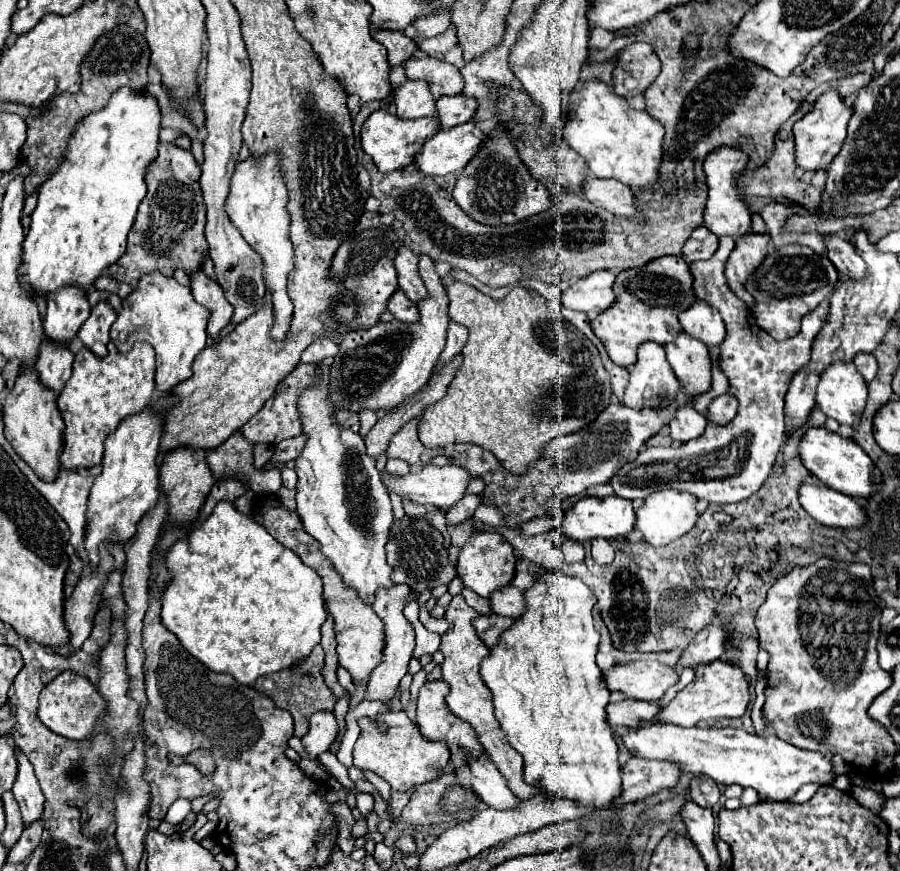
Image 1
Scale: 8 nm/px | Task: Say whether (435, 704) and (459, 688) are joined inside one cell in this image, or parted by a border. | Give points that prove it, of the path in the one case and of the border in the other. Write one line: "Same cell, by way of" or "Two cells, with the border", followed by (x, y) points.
Two cells, with the border (442, 679), (448, 684), (447, 708), (457, 718), (468, 722), (473, 727), (479, 742), (484, 746), (488, 755)

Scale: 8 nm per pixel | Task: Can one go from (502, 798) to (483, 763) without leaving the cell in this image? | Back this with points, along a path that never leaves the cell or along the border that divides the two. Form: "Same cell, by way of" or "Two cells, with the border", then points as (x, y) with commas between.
Same cell, by way of (491, 769)

